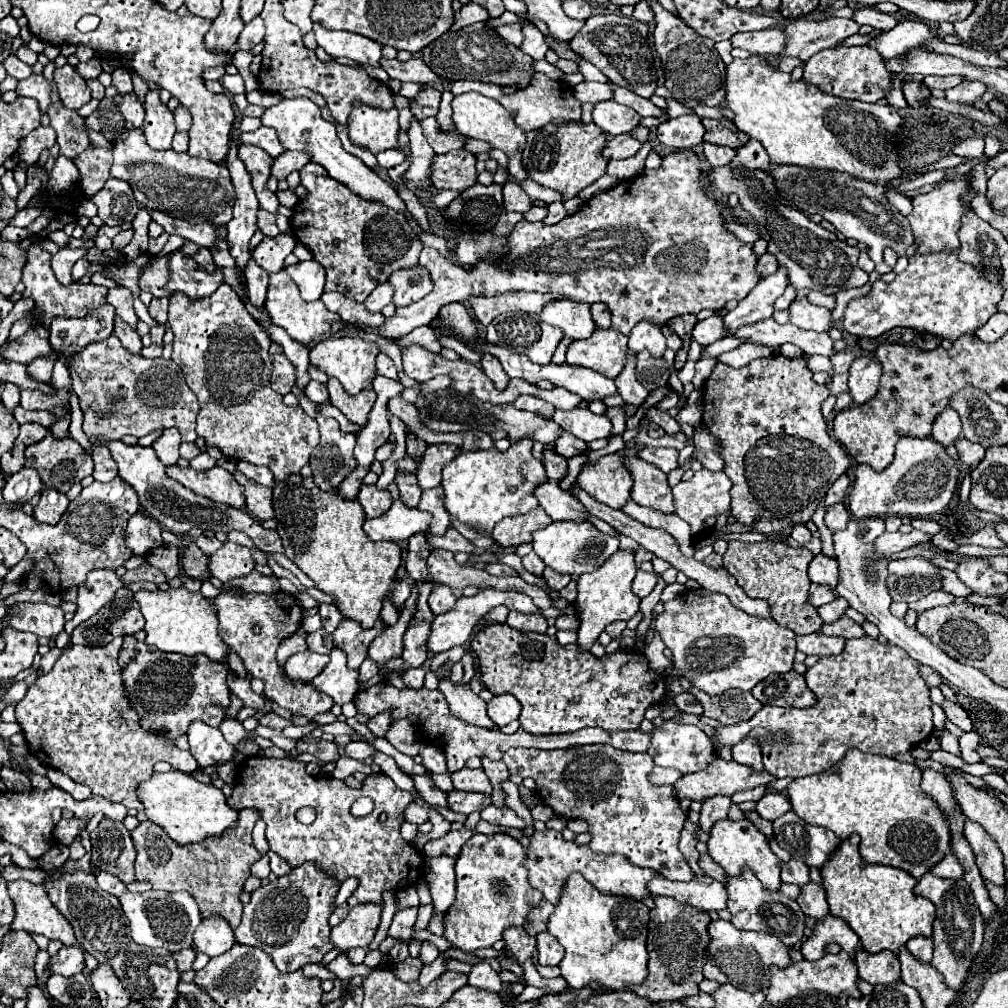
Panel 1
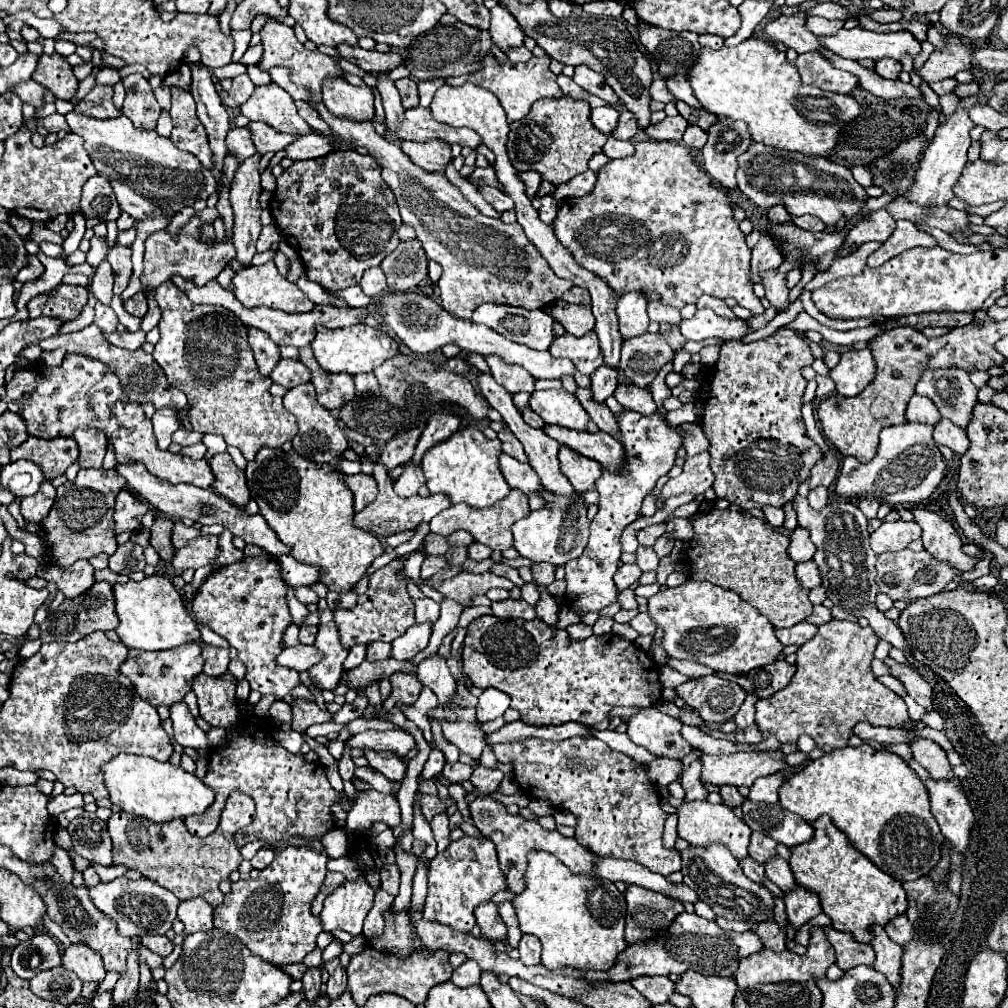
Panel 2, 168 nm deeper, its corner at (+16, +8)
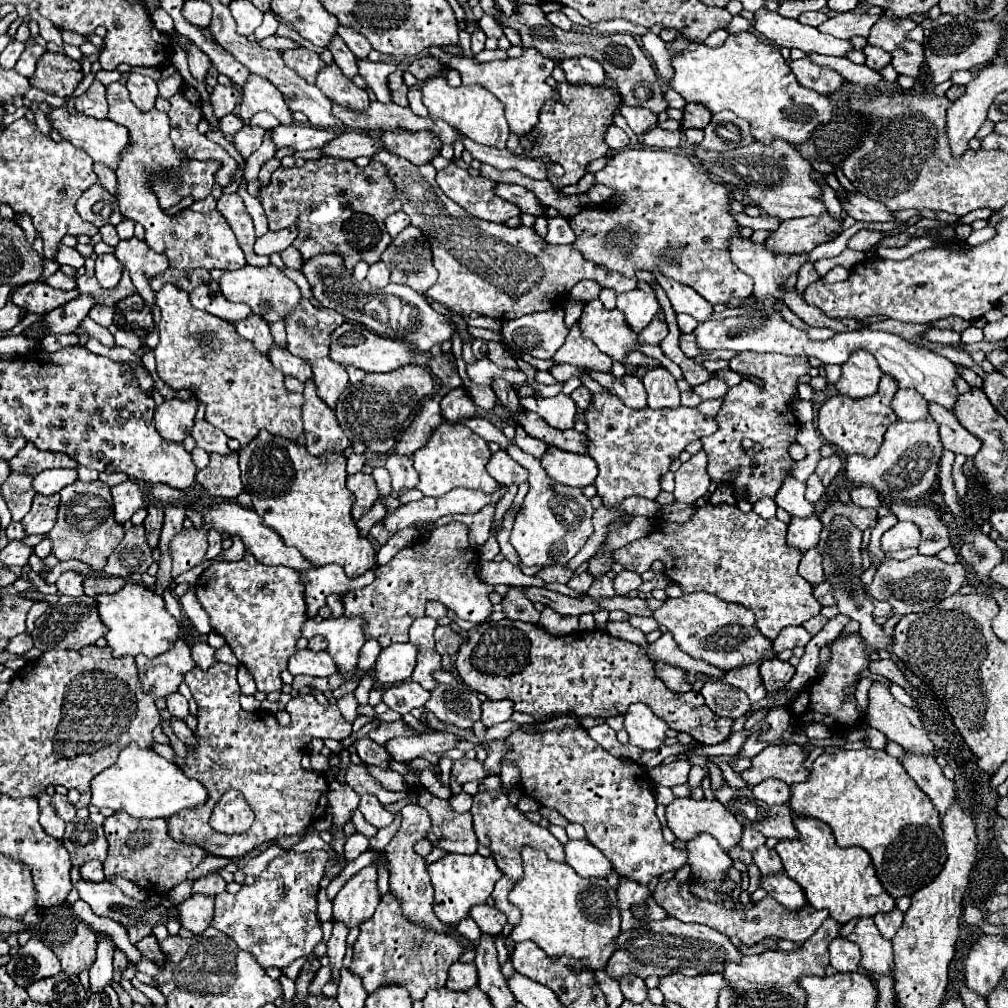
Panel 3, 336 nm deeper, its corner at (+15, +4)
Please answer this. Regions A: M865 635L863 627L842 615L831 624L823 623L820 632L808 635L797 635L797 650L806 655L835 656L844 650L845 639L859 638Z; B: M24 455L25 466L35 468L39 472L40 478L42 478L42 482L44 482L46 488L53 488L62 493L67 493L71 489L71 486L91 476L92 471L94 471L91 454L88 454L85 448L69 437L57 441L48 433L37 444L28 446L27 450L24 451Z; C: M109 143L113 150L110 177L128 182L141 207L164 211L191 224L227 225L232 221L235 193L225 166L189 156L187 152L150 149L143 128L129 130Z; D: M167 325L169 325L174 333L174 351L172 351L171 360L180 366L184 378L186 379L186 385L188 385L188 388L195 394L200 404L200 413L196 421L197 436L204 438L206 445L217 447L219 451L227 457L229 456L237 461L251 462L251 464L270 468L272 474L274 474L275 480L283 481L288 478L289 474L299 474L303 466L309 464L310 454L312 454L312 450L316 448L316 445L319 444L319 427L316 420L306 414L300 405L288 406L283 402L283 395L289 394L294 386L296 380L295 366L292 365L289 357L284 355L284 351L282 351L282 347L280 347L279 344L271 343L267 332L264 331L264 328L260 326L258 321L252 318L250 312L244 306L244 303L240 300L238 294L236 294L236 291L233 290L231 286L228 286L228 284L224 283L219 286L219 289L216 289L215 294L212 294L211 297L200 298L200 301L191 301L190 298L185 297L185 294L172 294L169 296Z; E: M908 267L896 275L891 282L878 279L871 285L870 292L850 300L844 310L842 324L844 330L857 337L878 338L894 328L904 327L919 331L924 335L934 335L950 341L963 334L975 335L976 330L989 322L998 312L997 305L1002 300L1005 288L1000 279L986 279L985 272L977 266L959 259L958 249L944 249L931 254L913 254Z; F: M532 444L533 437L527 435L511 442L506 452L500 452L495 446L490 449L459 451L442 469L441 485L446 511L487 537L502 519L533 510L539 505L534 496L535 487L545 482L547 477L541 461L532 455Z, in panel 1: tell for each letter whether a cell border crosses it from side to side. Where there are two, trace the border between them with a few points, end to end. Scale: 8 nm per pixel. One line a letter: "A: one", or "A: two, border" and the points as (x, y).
A: two, border (820, 632), (827, 635), (840, 635), (844, 639)
B: one
C: one
D: two, border (271, 343), (268, 347), (272, 365), (270, 386), (282, 395)
E: one
F: one

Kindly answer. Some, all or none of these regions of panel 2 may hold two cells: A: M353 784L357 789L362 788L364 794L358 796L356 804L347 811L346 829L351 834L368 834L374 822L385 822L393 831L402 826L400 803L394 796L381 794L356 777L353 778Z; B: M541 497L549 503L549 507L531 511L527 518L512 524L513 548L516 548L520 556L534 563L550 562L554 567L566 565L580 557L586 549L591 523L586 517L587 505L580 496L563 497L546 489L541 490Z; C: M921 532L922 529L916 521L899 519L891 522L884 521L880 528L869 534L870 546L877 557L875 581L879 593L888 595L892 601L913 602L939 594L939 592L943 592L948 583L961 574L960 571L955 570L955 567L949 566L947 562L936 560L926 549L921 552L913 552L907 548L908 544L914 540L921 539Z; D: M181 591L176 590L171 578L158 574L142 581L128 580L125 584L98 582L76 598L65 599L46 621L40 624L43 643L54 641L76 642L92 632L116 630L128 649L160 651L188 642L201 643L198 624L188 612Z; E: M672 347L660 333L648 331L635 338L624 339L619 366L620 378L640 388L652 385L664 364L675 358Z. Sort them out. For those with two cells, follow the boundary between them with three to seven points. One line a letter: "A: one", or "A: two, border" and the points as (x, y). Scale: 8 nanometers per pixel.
A: one
B: one
C: two, border (906, 547), (894, 551), (886, 551), (876, 556)
D: two, border (112, 585), (114, 611), (119, 620), (116, 629)
E: one

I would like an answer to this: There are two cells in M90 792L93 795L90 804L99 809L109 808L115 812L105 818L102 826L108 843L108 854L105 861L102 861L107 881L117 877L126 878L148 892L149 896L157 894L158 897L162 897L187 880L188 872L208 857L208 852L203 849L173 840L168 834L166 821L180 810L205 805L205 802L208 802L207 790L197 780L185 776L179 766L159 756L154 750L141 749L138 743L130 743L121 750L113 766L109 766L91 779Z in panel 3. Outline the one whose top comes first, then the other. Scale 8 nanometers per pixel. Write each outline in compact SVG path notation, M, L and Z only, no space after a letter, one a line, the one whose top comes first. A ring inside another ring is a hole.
M132 742L121 750L113 766L109 766L90 782L91 803L97 808L123 811L136 819L169 819L180 810L192 809L208 802L207 790L197 780L188 778L179 766L159 756L152 749L141 749Z
M119 811L105 818L102 828L108 843L108 854L102 861L107 881L126 878L148 892L149 896L167 895L171 889L187 880L188 872L208 857L208 852L203 849L173 840L168 834L166 819L136 819Z

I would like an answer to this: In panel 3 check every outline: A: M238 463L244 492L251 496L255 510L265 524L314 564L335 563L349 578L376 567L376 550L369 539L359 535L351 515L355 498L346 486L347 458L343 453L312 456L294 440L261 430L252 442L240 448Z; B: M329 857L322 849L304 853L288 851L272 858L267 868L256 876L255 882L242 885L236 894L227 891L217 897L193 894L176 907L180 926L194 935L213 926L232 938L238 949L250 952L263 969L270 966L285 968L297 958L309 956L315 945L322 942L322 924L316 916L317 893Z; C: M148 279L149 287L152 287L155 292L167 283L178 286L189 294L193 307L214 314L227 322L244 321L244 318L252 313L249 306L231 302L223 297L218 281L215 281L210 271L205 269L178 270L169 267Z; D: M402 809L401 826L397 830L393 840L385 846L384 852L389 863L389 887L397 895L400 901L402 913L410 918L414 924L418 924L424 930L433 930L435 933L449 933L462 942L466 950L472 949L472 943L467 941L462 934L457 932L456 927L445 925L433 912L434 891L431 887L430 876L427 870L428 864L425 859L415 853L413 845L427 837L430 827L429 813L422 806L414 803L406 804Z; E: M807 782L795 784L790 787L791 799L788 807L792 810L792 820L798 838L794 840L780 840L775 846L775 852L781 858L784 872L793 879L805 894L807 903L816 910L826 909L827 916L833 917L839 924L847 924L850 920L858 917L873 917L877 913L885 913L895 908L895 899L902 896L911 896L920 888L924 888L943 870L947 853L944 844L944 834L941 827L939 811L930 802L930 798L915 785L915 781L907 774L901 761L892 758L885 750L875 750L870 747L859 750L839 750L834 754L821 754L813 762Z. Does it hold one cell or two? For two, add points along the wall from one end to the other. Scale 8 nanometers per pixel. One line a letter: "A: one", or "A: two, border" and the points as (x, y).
A: one
B: two, border (214, 897), (213, 911), (210, 925)
C: one
D: one
E: two, border (793, 812), (824, 821), (840, 847), (860, 846), (869, 855), (880, 884), (894, 899)

